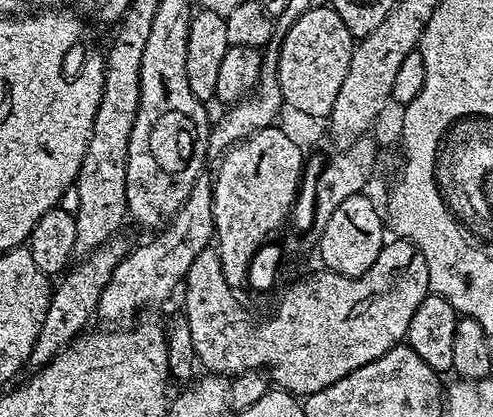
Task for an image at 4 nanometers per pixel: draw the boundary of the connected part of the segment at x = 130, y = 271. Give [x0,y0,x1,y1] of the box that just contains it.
[97,176,215,324]

